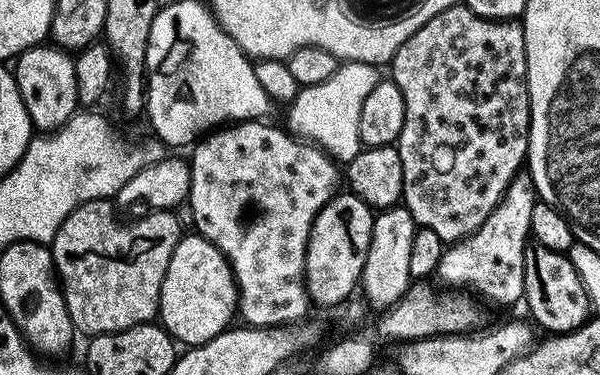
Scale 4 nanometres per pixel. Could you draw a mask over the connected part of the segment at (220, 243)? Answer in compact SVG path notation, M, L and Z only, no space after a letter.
M236 122L203 137L190 155L190 209L195 231L227 258L240 290L238 316L249 328L282 328L309 319L304 279L308 243L318 214L338 195L336 187L342 184L341 169L336 169L337 161L329 153L281 128L271 128L268 122Z

